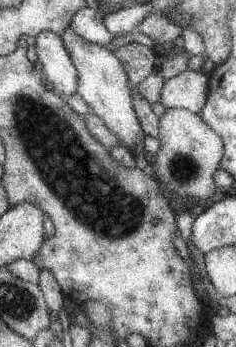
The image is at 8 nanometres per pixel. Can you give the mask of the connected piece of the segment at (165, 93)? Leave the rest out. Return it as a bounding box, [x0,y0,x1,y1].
[160,69,208,114]

